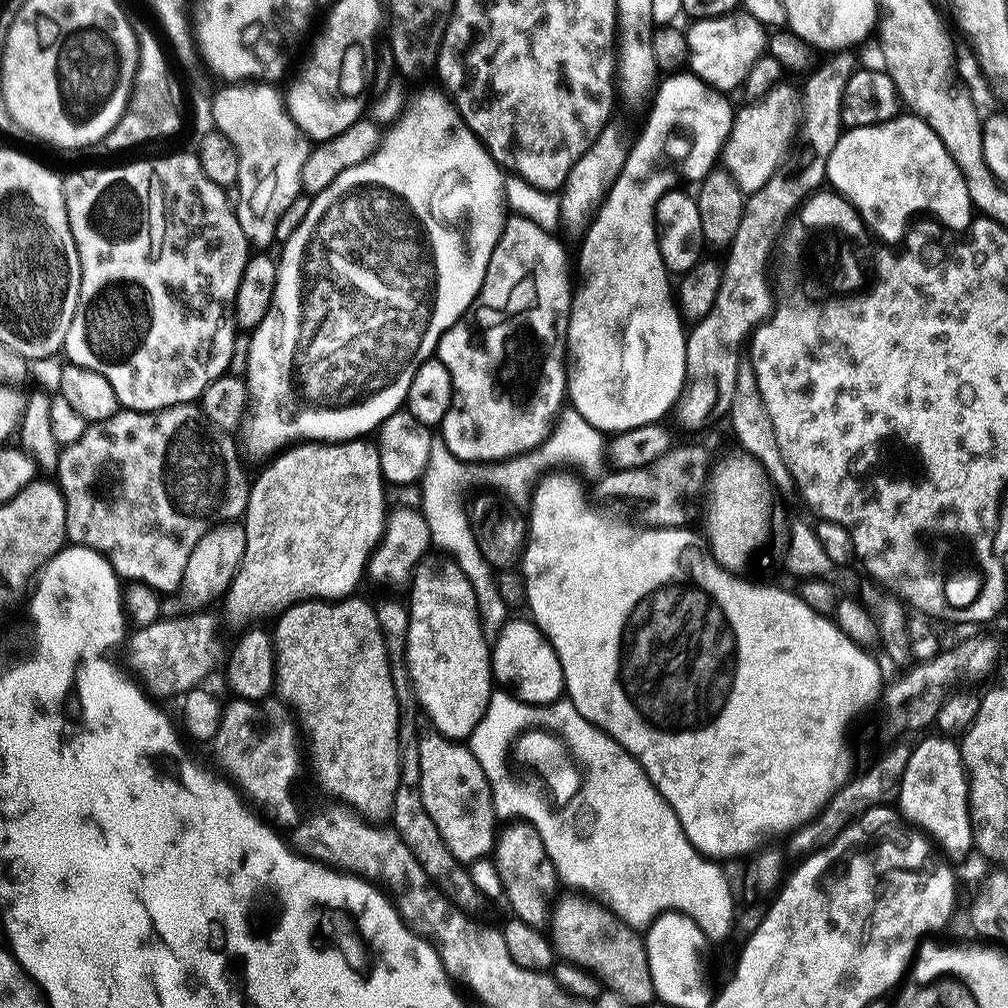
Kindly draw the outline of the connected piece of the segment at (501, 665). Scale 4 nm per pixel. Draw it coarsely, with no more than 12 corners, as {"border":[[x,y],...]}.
{"border":[[531,619],[491,641],[495,683],[526,704],[565,695],[562,662]]}

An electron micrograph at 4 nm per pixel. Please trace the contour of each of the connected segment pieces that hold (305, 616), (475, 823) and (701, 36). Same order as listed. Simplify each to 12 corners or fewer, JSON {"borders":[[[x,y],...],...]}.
{"borders":[[[375,607],[275,617],[274,692],[316,780],[369,822],[400,788]],[[467,743],[418,746],[422,806],[467,866],[493,851],[492,791]],[[743,10],[686,28],[687,67],[725,94],[765,55]]]}

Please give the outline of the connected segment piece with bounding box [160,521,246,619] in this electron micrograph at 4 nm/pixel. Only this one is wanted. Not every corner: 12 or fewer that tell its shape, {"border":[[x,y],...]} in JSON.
{"border":[[241,521],[198,540],[179,586],[161,599],[167,619],[216,603],[246,550]]}

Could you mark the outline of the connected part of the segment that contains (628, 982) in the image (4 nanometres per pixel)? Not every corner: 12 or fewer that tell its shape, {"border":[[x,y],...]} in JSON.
{"border":[[561,895],[550,939],[634,1006],[656,1000],[641,933],[599,899]]}

